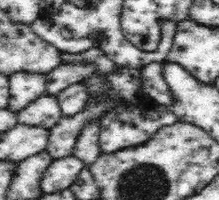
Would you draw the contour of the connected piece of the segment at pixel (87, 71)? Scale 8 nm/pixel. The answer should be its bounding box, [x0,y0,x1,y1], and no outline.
[45,64,101,97]

